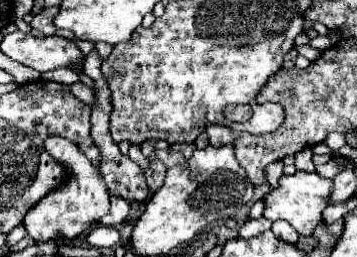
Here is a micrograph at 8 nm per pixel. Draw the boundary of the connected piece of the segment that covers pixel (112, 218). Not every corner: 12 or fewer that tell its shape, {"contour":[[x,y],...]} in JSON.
{"contour":[[110,198],[110,212],[100,218],[104,226],[118,226],[130,212],[128,202]]}

